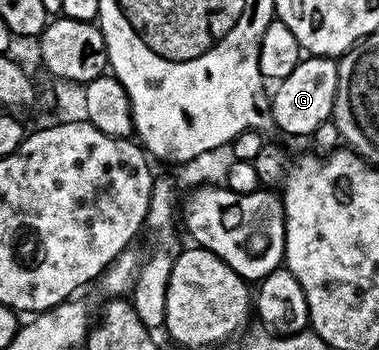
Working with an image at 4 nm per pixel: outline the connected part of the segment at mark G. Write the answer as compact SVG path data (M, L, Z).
M314 55L301 58L300 64L290 73L290 77L275 84L276 92L271 92L272 122L288 135L311 137L318 125L331 120L336 90L338 89L338 63L335 58Z

